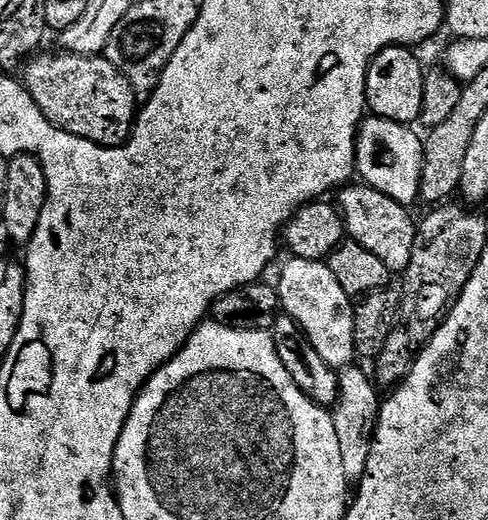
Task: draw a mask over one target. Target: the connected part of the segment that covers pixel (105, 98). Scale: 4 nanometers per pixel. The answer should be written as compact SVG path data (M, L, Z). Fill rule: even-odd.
M72 52L45 53L38 53L30 61L34 62L26 68L23 81L46 116L53 122L71 128L74 134L79 134L82 138L92 138L94 142L99 142L102 146L115 146L129 141L135 130L139 102L137 106L137 94L133 91L132 84L125 79L124 72L115 63L108 62L108 57L105 56Z

